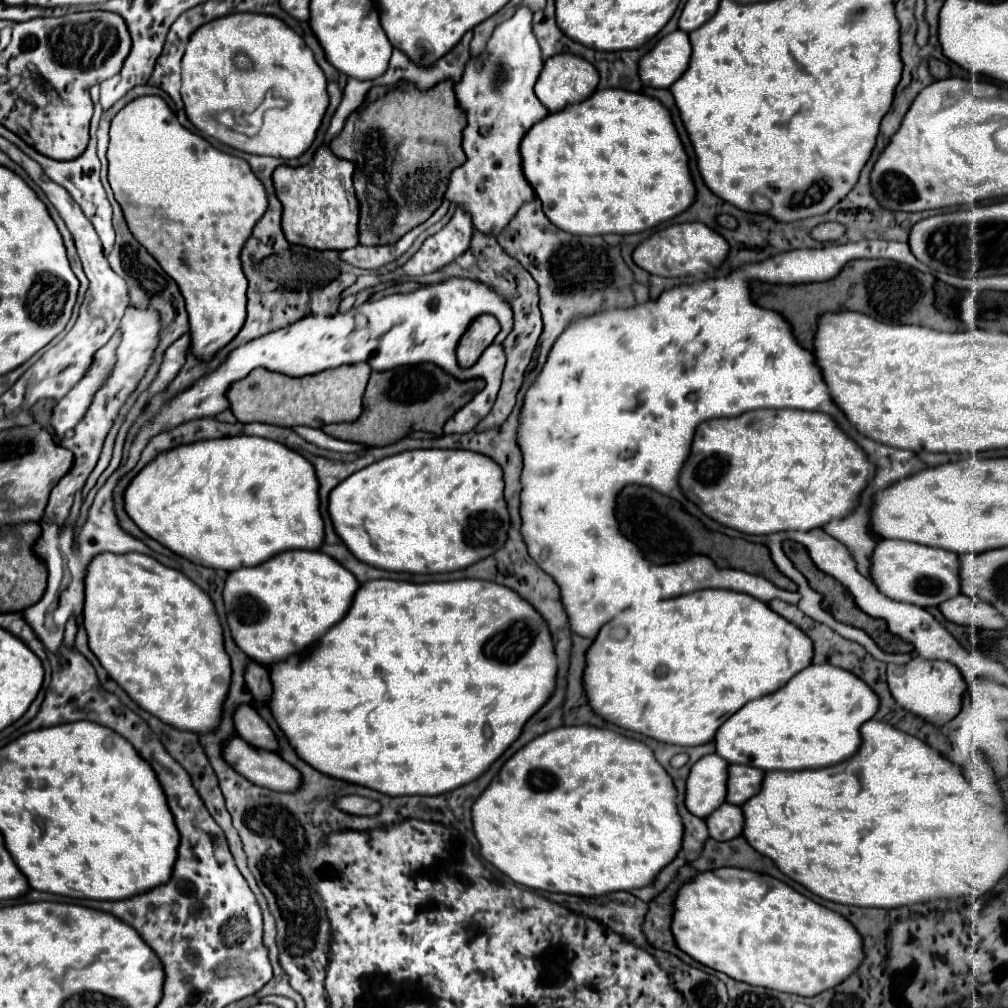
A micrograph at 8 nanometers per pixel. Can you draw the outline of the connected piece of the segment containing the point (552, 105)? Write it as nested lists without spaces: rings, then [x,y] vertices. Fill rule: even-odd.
[[[560,54],[560,56],[552,56],[544,62],[540,80],[536,82],[536,96],[538,100],[548,108],[548,112],[560,112],[566,106],[578,104],[580,100],[586,100],[588,96],[594,94],[598,86],[598,72],[594,70],[594,66],[586,60],[582,60],[580,56],[572,56],[572,54]]]

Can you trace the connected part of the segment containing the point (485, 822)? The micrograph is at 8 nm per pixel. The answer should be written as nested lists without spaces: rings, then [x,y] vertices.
[[[560,726],[554,728],[532,742],[528,742],[522,750],[518,750],[500,770],[500,774],[490,782],[490,786],[480,794],[480,798],[472,806],[472,822],[474,822],[474,834],[480,842],[480,854],[494,864],[500,872],[510,876],[516,884],[534,888],[534,890],[546,890],[546,892],[562,892],[562,894],[574,894],[574,896],[604,896],[610,892],[622,892],[622,890],[634,890],[650,886],[660,870],[676,858],[676,854],[682,848],[684,840],[684,822],[676,808],[676,788],[670,778],[670,774],[660,766],[660,762],[654,758],[654,752],[640,740],[628,738],[624,734],[618,734],[610,728],[596,728],[596,726]]]

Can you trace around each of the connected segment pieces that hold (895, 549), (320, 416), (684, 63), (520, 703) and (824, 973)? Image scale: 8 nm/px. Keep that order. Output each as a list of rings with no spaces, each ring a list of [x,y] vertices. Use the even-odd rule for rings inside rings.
[[[880,540],[872,554],[872,580],[892,600],[910,602],[922,608],[940,606],[942,602],[960,594],[960,580],[956,580],[960,556],[942,548],[920,546],[916,542]]]
[[[364,362],[338,366],[312,376],[292,378],[266,368],[252,370],[244,380],[238,380],[226,392],[230,408],[240,422],[264,422],[274,426],[310,426],[322,428],[324,424],[353,422],[362,412],[364,388],[370,380],[372,368]]]
[[[682,30],[664,36],[642,60],[640,78],[650,88],[670,88],[688,68],[692,46],[688,34]]]
[[[370,580],[364,582],[354,602],[336,626],[332,626],[306,656],[292,656],[280,664],[274,664],[270,670],[274,694],[272,694],[272,714],[290,744],[296,748],[298,756],[306,760],[316,770],[340,778],[346,782],[354,782],[372,790],[378,790],[388,796],[438,796],[450,790],[456,790],[464,784],[480,778],[522,734],[524,724],[538,712],[554,692],[556,686],[558,660],[556,652],[552,652],[552,634],[548,632],[548,624],[540,618],[540,612],[532,608],[518,592],[512,588],[504,588],[490,580],[452,580],[452,582],[428,582],[428,584],[412,584],[412,582],[396,582],[396,580]]]
[[[742,868],[702,872],[680,888],[674,906],[672,932],[678,948],[752,986],[816,996],[842,984],[866,956],[862,936],[848,920],[768,874]]]

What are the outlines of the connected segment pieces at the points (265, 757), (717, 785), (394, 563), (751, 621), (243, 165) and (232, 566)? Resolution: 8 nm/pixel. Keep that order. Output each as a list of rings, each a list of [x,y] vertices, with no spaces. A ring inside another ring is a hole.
[[[240,736],[228,740],[224,758],[244,778],[264,788],[278,792],[296,792],[296,788],[300,788],[300,770],[292,768],[292,764],[274,752],[252,748],[246,740],[240,740]]]
[[[708,754],[700,758],[688,776],[686,782],[686,806],[694,816],[706,818],[720,804],[724,804],[724,784],[726,782],[728,762],[718,754]]]
[[[408,450],[382,458],[340,482],[330,494],[328,512],[338,536],[358,560],[382,570],[412,574],[468,568],[500,550],[510,530],[502,472],[488,456],[476,456],[472,450]]]
[[[698,590],[698,592],[684,594],[684,596],[670,598],[670,600],[652,600],[652,596],[638,598],[624,612],[618,612],[616,616],[612,616],[612,620],[606,620],[606,626],[602,626],[598,638],[590,646],[586,660],[588,660],[588,664],[584,670],[584,682],[586,682],[590,706],[596,714],[600,714],[608,722],[618,724],[620,728],[652,736],[660,742],[678,744],[678,746],[698,746],[698,744],[710,742],[714,738],[716,730],[724,724],[724,720],[730,718],[734,712],[738,712],[746,702],[756,700],[764,694],[776,692],[792,676],[796,676],[806,666],[810,666],[812,664],[812,640],[808,640],[808,636],[804,636],[804,632],[800,632],[800,628],[796,628],[796,624],[784,620],[782,616],[772,612],[764,602],[760,602],[748,594],[740,594],[740,592],[732,592],[732,590]]]
[[[140,96],[114,116],[108,146],[108,182],[136,240],[180,286],[190,316],[192,356],[204,362],[212,360],[234,340],[246,320],[248,280],[240,266],[240,248],[268,206],[262,182],[252,174],[246,160],[216,150],[202,136],[180,126],[160,96]]]
[[[236,436],[236,438],[220,438],[220,440],[206,440],[198,444],[188,444],[180,446],[174,450],[168,450],[154,458],[148,466],[144,466],[144,472],[140,472],[130,486],[124,492],[124,506],[130,518],[154,540],[158,540],[162,546],[170,548],[178,556],[184,556],[192,560],[194,564],[208,566],[208,568],[218,568],[218,570],[238,570],[238,568],[250,568],[268,562],[268,558],[278,556],[288,550],[318,550],[324,544],[324,520],[320,514],[320,498],[318,498],[318,478],[312,462],[308,462],[302,454],[290,450],[284,444],[278,444],[274,440],[266,438],[256,438],[256,436]]]

